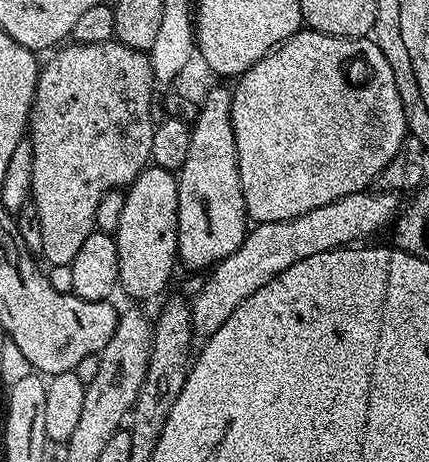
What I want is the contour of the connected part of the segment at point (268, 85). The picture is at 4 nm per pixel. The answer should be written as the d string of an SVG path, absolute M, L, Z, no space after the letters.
M308 28L293 34L282 45L272 49L267 56L262 57L256 65L239 74L234 82L231 95L231 126L237 147L243 202L247 208L248 218L255 223L293 219L297 215L305 215L305 211L325 207L325 203L333 203L345 195L364 192L376 180L390 160L397 155L398 149L409 133L407 116L403 110L401 95L397 91L393 67L389 67L389 59L385 59L381 47L371 39L330 37L324 33L319 33L316 29Z

